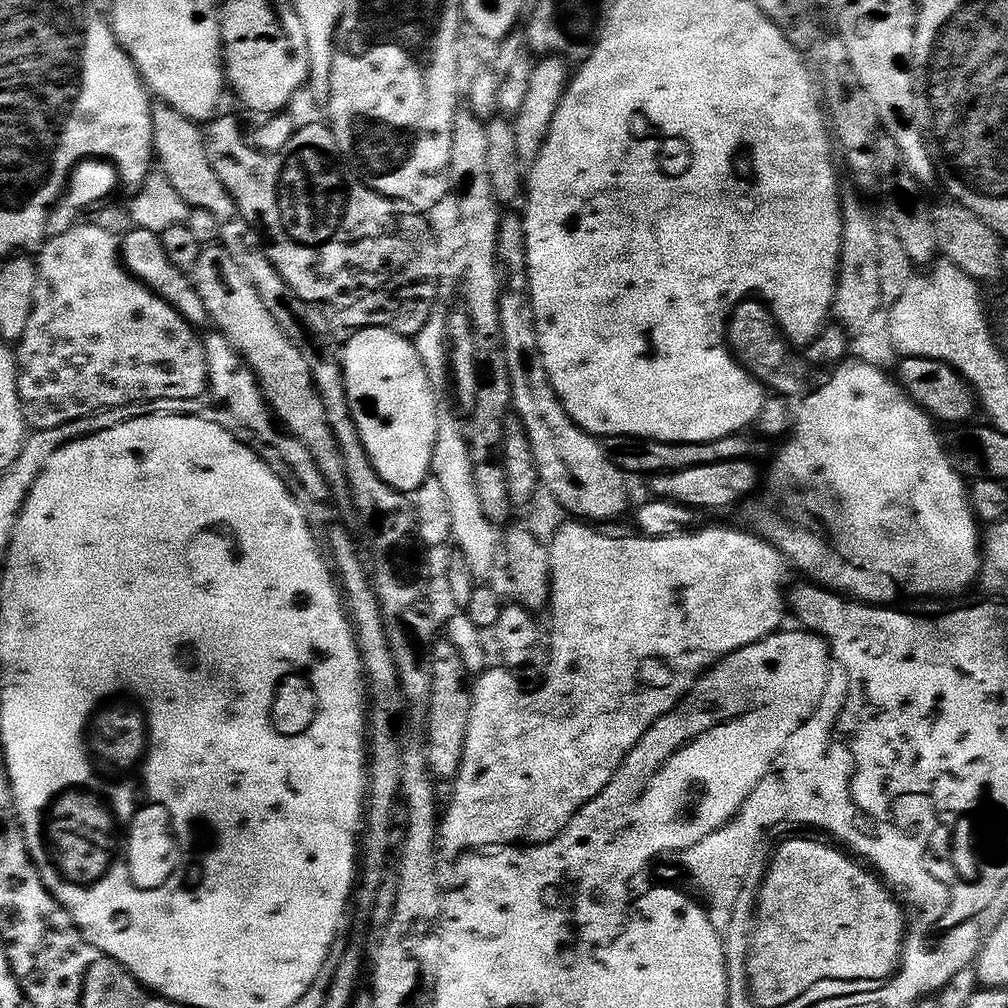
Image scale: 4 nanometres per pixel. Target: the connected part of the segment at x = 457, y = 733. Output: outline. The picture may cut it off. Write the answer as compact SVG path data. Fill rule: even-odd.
M447 638L437 639L430 649L432 666L432 689L426 705L428 711L428 744L423 745L424 756L428 759L428 769L432 771L432 779L455 781L460 773L464 747L466 746L466 730L470 722L470 706L472 693L469 685L464 685L466 673L462 657Z

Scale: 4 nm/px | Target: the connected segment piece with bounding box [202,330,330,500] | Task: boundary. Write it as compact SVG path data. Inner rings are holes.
M212 330L212 333L202 340L206 362L208 363L208 392L212 396L213 405L224 408L236 419L237 425L253 432L259 443L270 447L279 455L282 462L288 467L291 479L300 483L300 488L312 500L324 500L330 496L330 489L322 470L318 470L318 462L314 462L310 450L298 442L281 425L280 421L272 415L272 407L266 402L266 398L260 389L258 378L252 367L244 361L244 355L226 339L219 330Z

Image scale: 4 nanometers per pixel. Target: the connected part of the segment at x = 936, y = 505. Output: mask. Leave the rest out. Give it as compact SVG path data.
M844 362L833 371L828 384L817 392L803 397L804 405L794 416L796 437L781 450L768 472L768 485L764 488L765 500L760 500L748 512L751 531L763 536L775 546L793 569L805 572L809 581L815 582L837 594L873 606L892 606L895 600L916 600L919 596L956 596L973 583L977 583L982 563L982 528L972 511L970 488L953 457L948 457L940 441L937 421L927 414L904 392L887 371L859 362Z

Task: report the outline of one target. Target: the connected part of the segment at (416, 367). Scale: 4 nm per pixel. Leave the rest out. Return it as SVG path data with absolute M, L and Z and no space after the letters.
M361 328L353 331L343 345L342 367L348 391L348 401L358 434L370 454L374 470L391 486L405 494L415 493L424 485L432 471L434 442L438 434L438 410L436 395L430 386L430 378L418 358L418 350L411 339L392 333L389 329Z

